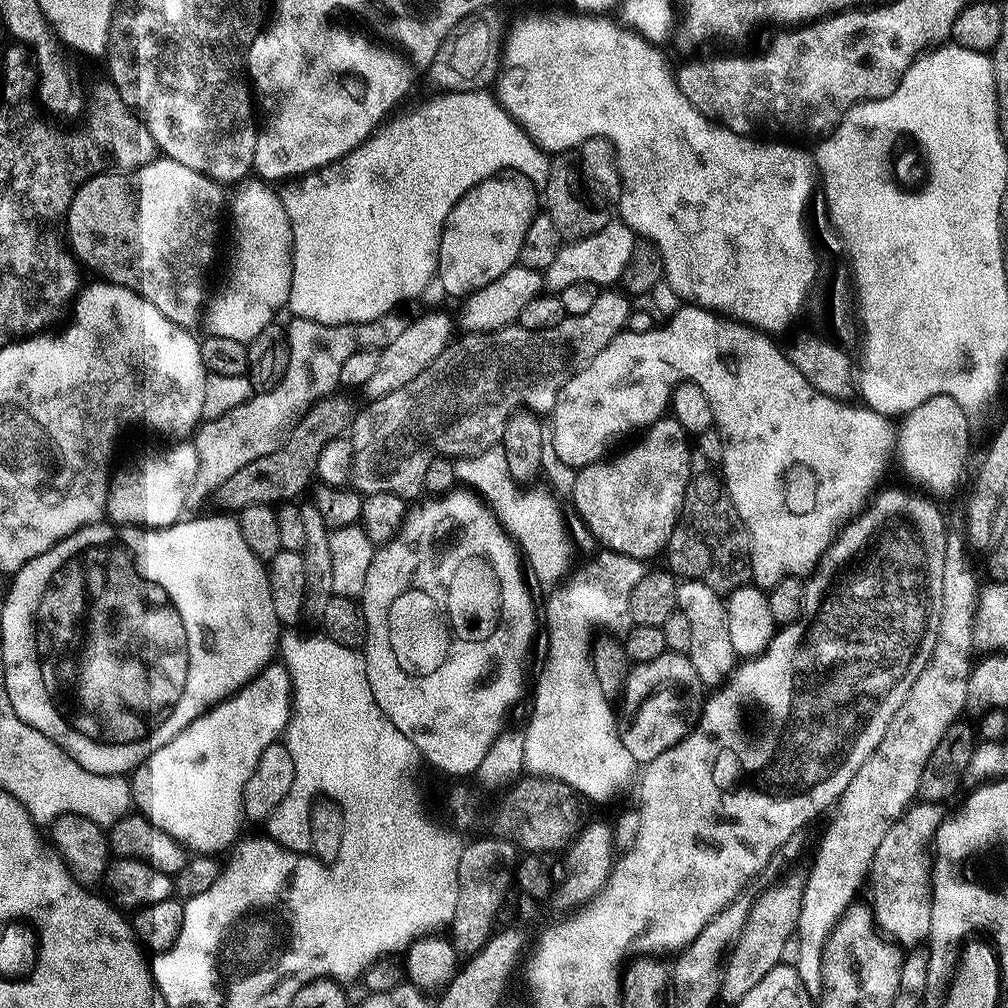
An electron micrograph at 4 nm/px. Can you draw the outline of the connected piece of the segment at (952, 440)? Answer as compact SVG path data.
M935 396L899 421L900 468L914 483L921 484L925 493L933 497L948 496L959 486L964 476L964 451L968 448L967 419L969 417L958 402Z

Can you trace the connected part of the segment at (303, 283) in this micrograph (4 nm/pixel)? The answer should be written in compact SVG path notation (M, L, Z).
M488 90L440 92L433 100L426 101L421 108L416 108L397 120L389 119L343 160L287 185L289 188L285 190L284 196L282 194L282 203L292 227L292 279L289 282L286 308L287 311L292 311L293 317L318 324L365 324L395 313L399 309L396 307L403 300L412 300L427 290L428 283L433 283L436 274L440 235L450 210L468 193L466 186L470 186L470 182L476 183L476 178L480 176L476 166L476 160L480 158L480 140L474 138L476 134L472 126L480 124L480 118L488 118L488 99L492 96L493 93Z

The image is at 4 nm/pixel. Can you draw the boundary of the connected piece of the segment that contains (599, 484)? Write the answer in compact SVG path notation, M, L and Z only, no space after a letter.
M671 418L655 420L652 425L643 429L640 438L637 444L629 443L625 452L617 451L611 458L579 469L574 478L570 498L581 522L605 544L604 548L609 553L648 562L651 561L651 556L656 556L659 552L661 555L668 547L668 539L674 530L676 519L680 516L686 486L694 475L694 469L692 452L688 449L690 436L678 421Z

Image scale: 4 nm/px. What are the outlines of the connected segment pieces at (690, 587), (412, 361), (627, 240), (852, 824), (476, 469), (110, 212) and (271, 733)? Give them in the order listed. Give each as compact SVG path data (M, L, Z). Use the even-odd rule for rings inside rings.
M681 579L676 586L676 606L690 624L690 646L686 655L694 666L697 681L712 686L725 683L726 677L736 667L738 657L734 646L730 646L728 617L721 593L697 580Z
M428 312L425 316L418 317L413 324L412 321L405 323L402 334L398 334L390 346L379 349L378 366L374 369L370 382L364 384L363 395L368 395L367 399L374 401L386 394L394 394L394 390L402 390L406 382L414 382L414 378L418 378L418 374L422 374L422 370L434 363L452 343L452 324L454 328L453 317L451 320L444 312Z
M609 222L606 226L602 226L602 230L598 230L598 234L590 234L581 240L573 240L565 243L561 247L558 258L554 258L554 262L550 262L550 266L544 269L542 275L544 278L544 288L549 293L558 294L566 286L571 284L590 284L593 286L612 286L612 284L621 279L626 268L626 262L630 260L630 254L634 250L634 246L638 242L637 237L622 222Z
M959 531L956 532L948 532L946 562L942 570L940 625L928 665L922 674L918 674L914 686L910 686L906 702L902 702L898 714L894 714L874 754L862 762L858 774L854 774L850 786L846 786L840 796L832 812L832 822L820 842L810 872L806 874L794 933L799 942L794 972L803 985L820 984L825 943L833 926L844 915L845 908L854 900L850 894L854 894L856 882L862 874L860 870L868 862L874 846L882 842L884 834L917 799L926 758L930 758L934 746L938 746L948 727L961 719L960 711L965 711L970 661L974 653L972 622L976 617L978 583L963 537Z
M503 445L490 447L478 456L461 459L455 465L455 479L464 486L476 484L472 485L475 491L487 502L504 531L512 537L529 571L532 570L535 578L546 588L557 585L569 573L572 544L556 500L558 498L544 486L522 490L523 487L510 474Z
M157 158L141 168L112 175L116 176L93 175L85 180L68 203L66 224L68 220L68 244L73 254L85 260L100 275L97 277L135 292L153 304L170 323L192 330L195 324L201 323L206 307L204 279L216 256L220 215L226 212L225 185L167 158Z
M273 662L267 668L263 668L260 674L255 676L246 687L241 688L236 695L229 696L228 699L223 700L221 704L217 704L209 712L203 712L198 719L190 722L190 726L186 726L186 730L182 730L182 734L170 738L170 742L166 742L166 746L154 750L154 754L150 754L150 758L146 758L140 764L139 768L131 773L130 783L132 785L132 802L135 811L139 815L145 816L155 828L162 830L166 834L170 834L170 838L174 838L179 844L183 844L189 853L220 854L223 848L225 850L231 849L241 835L241 833L239 834L240 824L242 825L242 809L240 803L242 802L242 790L246 786L246 778L250 778L250 774L254 774L254 766L258 766L258 758L262 758L262 750L266 750L266 746L277 743L283 737L291 710L292 682L288 675L288 670L283 663Z

